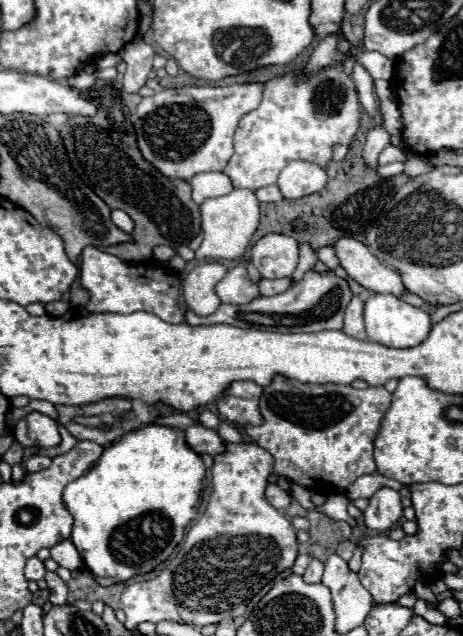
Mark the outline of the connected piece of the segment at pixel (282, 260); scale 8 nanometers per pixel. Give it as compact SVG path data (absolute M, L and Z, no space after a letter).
M270 233L252 247L252 265L264 279L290 277L298 265L298 243L288 235Z

